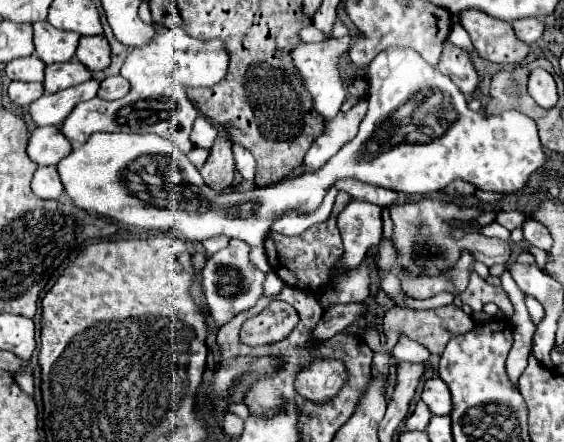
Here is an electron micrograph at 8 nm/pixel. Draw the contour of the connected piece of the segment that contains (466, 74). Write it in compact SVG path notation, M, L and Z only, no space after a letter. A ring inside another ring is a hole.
M450 40L444 42L444 50L440 56L438 66L440 72L444 72L446 76L452 78L452 82L462 90L462 94L472 94L474 88L478 86L480 78L478 72L470 60L470 52L464 48L454 46Z

